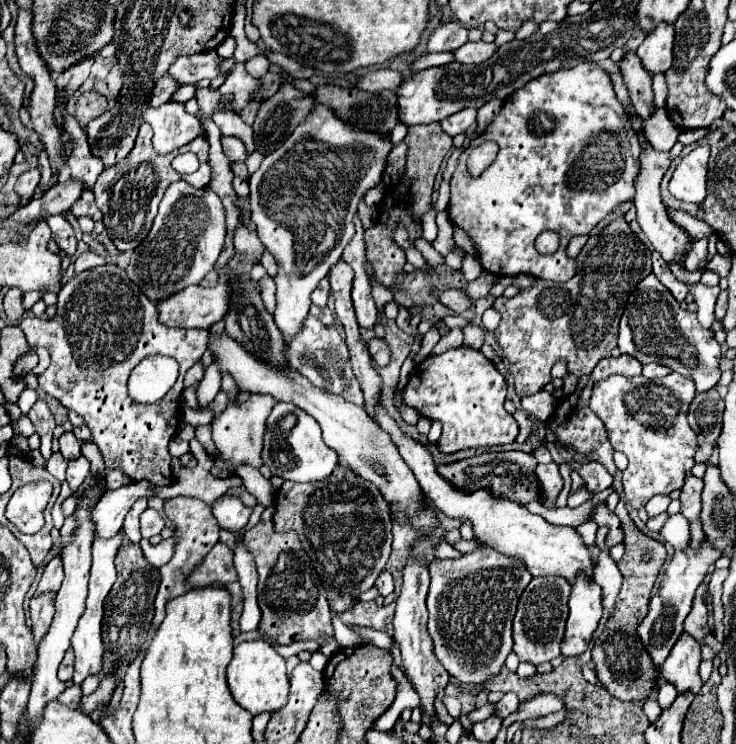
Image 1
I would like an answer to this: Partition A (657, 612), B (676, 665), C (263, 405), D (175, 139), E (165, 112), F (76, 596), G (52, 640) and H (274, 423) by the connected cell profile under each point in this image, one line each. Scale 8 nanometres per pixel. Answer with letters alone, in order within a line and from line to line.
A
B
C
D E
F G
H

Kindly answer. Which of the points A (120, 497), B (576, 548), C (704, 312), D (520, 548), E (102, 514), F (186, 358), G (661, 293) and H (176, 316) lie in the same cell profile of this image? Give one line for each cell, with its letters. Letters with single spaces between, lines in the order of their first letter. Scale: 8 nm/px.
A E
B D
C
F
G
H

